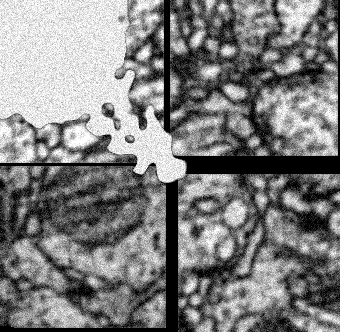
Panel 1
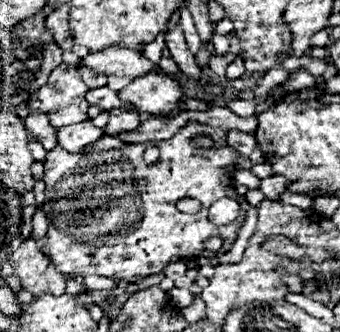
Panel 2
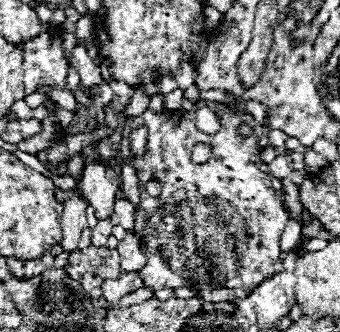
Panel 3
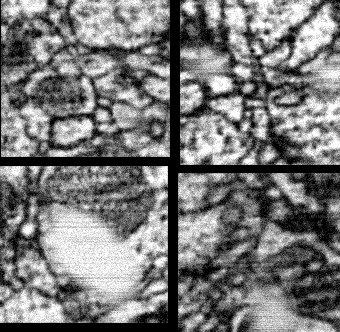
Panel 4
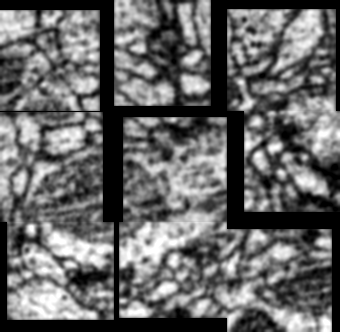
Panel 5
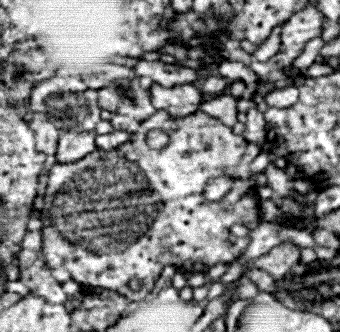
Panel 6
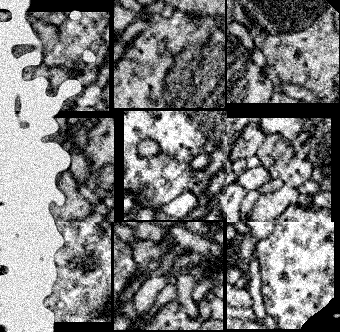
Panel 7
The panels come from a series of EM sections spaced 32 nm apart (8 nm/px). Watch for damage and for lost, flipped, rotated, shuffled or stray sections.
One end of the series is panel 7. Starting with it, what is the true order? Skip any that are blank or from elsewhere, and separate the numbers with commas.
7, 3, 2, 1, 5, 4, 6

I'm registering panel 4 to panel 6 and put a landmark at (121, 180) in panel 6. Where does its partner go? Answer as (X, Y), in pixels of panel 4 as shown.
(116, 174)

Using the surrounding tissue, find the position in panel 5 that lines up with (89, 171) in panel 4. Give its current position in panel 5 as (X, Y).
(78, 183)

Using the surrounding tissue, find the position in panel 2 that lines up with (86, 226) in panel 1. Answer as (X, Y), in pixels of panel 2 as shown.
(90, 231)

